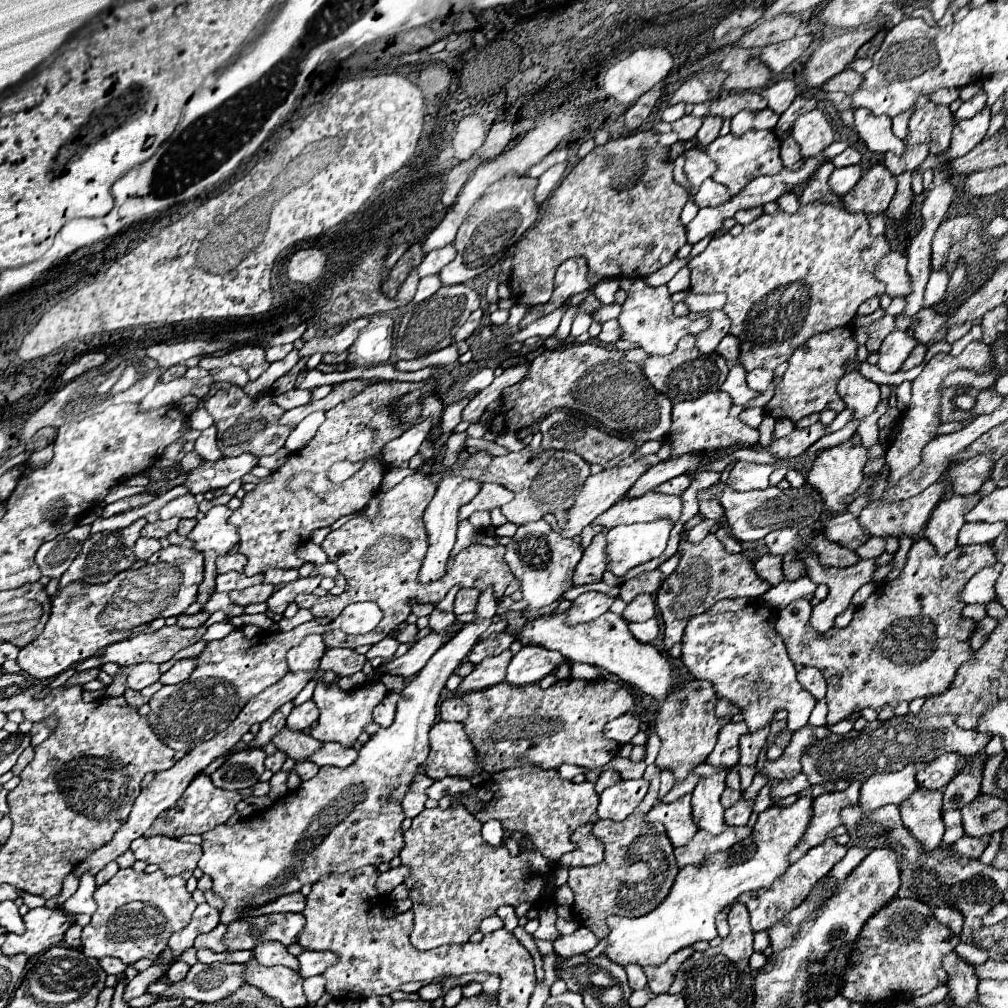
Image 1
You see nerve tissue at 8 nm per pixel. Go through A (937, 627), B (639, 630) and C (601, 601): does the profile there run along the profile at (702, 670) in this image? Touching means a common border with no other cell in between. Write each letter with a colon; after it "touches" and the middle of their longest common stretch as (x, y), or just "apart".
A: touches (782, 639)
B: apart
C: apart

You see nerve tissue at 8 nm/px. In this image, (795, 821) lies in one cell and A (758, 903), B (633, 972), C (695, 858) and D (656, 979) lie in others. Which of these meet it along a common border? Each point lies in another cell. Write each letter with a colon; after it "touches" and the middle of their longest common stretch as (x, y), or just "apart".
A: touches (765, 888)
B: touches (633, 962)
C: touches (717, 852)
D: touches (667, 958)

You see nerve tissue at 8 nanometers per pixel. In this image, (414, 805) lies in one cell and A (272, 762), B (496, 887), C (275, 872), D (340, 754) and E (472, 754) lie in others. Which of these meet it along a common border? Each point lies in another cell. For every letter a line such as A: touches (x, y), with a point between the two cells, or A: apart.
A: apart
B: touches (419, 813)
C: touches (408, 791)
D: apart
E: touches (430, 777)

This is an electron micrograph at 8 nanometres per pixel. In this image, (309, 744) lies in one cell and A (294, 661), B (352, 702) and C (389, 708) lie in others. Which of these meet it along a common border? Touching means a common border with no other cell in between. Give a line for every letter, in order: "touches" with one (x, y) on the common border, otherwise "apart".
A: apart
B: touches (315, 738)
C: apart

